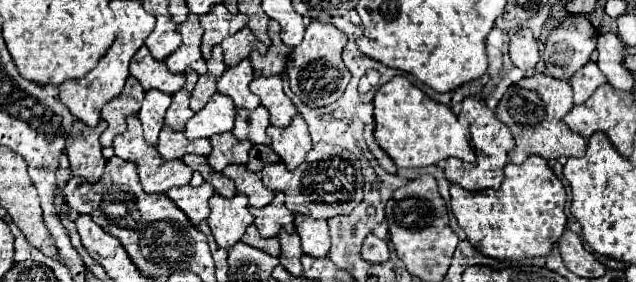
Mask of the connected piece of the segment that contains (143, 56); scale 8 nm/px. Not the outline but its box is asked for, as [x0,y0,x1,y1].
[130,47,184,95]

